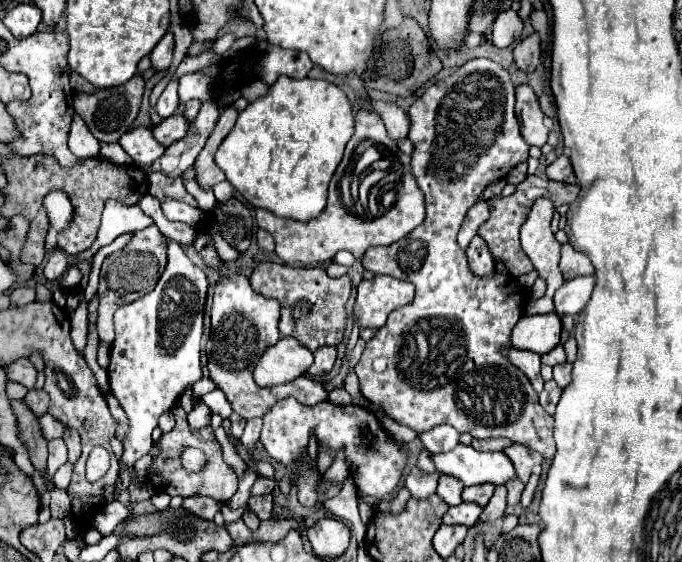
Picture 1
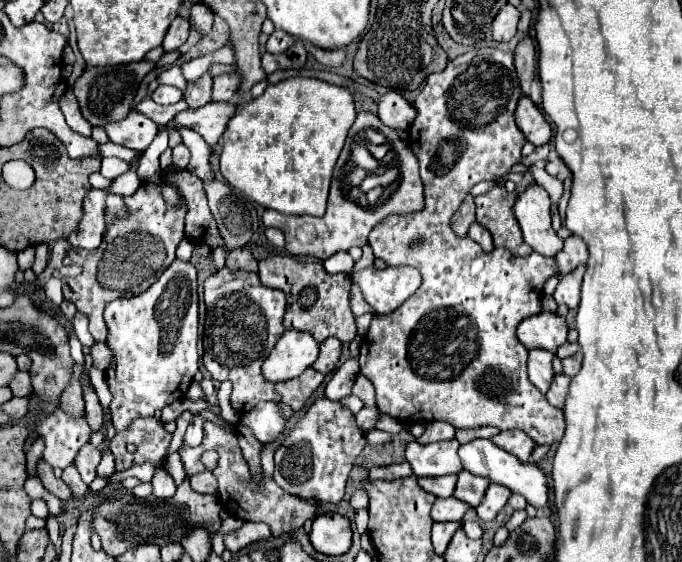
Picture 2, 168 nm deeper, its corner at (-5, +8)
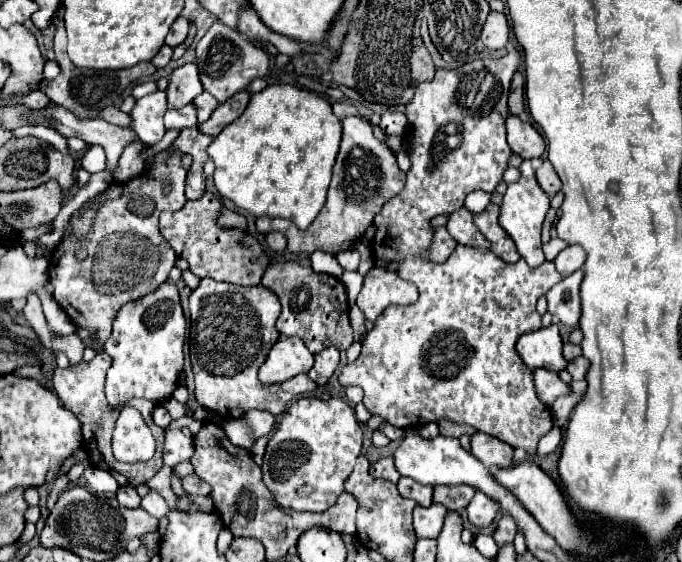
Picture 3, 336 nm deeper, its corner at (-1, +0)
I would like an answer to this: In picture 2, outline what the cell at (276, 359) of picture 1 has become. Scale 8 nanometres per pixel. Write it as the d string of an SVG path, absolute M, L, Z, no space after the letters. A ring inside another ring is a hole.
M286 330L262 364L268 382L284 382L300 376L318 358L318 342L308 332Z

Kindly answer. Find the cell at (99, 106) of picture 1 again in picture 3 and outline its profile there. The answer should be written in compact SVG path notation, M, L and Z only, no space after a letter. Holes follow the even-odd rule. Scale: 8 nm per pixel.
M56 18L54 20L54 26L56 26L54 52L56 52L56 60L58 60L58 66L60 66L60 74L54 80L44 78L38 84L38 90L42 90L50 98L50 102L68 108L70 112L74 112L80 118L96 118L96 112L100 108L106 108L106 106L116 104L120 100L122 92L132 82L138 82L140 78L152 76L156 72L156 66L152 62L140 62L140 64L136 64L132 68L126 68L126 70L104 70L104 72L76 68L76 66L72 66L72 62L66 56L66 30L64 30L64 22L60 18Z

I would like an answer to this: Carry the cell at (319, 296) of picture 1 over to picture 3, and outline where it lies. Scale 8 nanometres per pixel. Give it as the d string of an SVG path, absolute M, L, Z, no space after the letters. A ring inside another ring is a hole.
M296 258L286 262L274 262L262 276L262 286L272 290L282 304L276 328L282 336L298 336L312 354L322 348L334 346L348 350L352 340L352 328L348 324L348 298L344 284L330 274L318 274L310 266L310 258Z

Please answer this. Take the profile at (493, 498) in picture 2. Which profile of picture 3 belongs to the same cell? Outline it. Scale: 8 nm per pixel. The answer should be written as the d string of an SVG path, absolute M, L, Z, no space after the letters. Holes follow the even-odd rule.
M476 492L466 510L468 510L470 524L474 524L478 528L484 528L484 526L490 526L490 522L494 520L494 516L498 514L500 508L496 508L496 502L488 500L486 494Z

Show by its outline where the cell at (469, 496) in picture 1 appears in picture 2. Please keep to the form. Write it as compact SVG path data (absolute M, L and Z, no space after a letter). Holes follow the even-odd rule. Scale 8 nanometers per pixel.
M460 472L458 474L458 484L456 484L456 492L454 496L468 502L472 508L476 508L476 504L482 502L486 490L490 486L490 480L488 478L482 478L482 476L472 476L470 472Z

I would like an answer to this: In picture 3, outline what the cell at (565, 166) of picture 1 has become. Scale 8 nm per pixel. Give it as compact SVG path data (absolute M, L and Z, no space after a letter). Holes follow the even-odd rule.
M546 160L540 168L536 168L536 180L540 184L540 188L548 194L548 196L554 196L558 190L560 190L560 180L552 168L552 164Z

